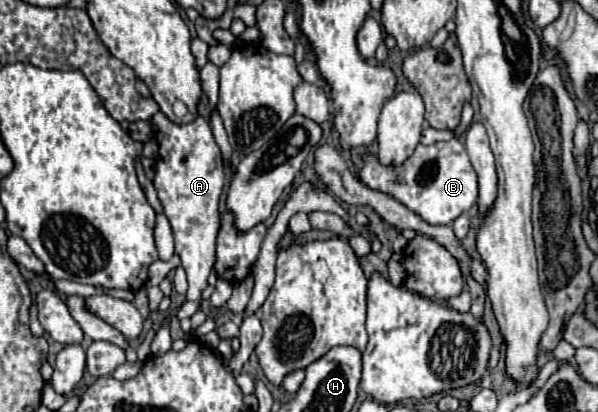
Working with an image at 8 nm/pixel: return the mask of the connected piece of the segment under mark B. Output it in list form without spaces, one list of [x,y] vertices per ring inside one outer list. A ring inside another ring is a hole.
[[[454,137],[434,145],[418,145],[416,151],[402,165],[382,165],[374,153],[360,155],[364,165],[360,169],[360,181],[374,191],[396,197],[412,213],[420,215],[430,225],[448,225],[460,213],[468,211],[478,199],[478,181],[470,165],[464,145]]]

